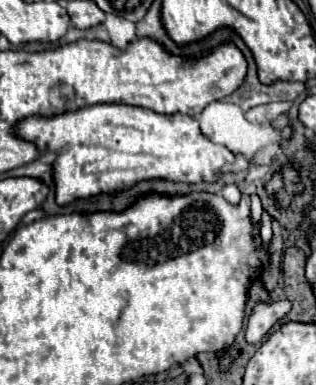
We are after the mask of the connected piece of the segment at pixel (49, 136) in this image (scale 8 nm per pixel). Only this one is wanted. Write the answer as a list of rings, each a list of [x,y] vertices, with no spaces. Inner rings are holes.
[[[93,104],[79,108],[75,112],[63,112],[55,116],[29,116],[17,122],[17,136],[31,142],[41,152],[55,154],[51,164],[51,176],[55,182],[55,202],[67,206],[69,202],[81,198],[93,198],[99,194],[119,194],[141,180],[171,180],[185,184],[217,182],[223,174],[221,166],[233,164],[237,154],[227,146],[211,142],[199,128],[199,120],[187,114],[157,114],[147,108],[127,106],[127,104]]]

